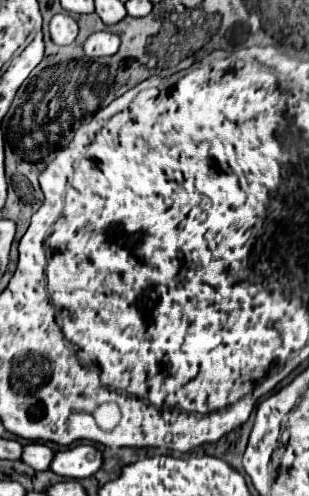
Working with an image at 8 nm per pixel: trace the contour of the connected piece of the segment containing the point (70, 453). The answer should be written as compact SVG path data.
M78 445L58 451L52 461L52 471L68 479L86 479L102 467L102 453L94 445Z

